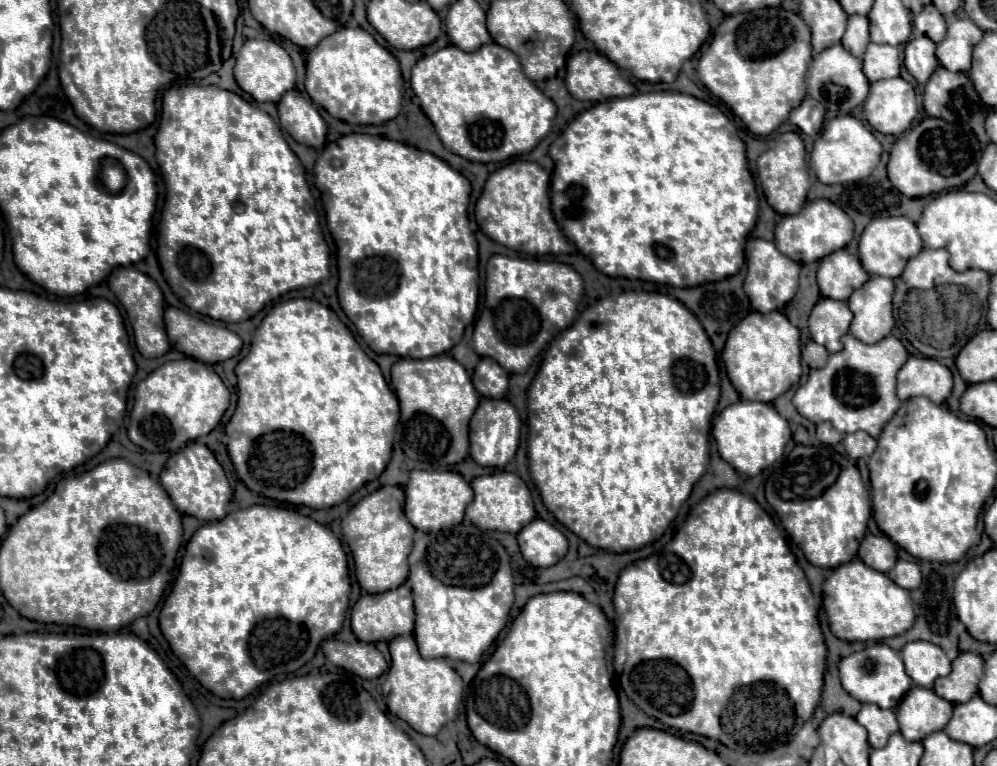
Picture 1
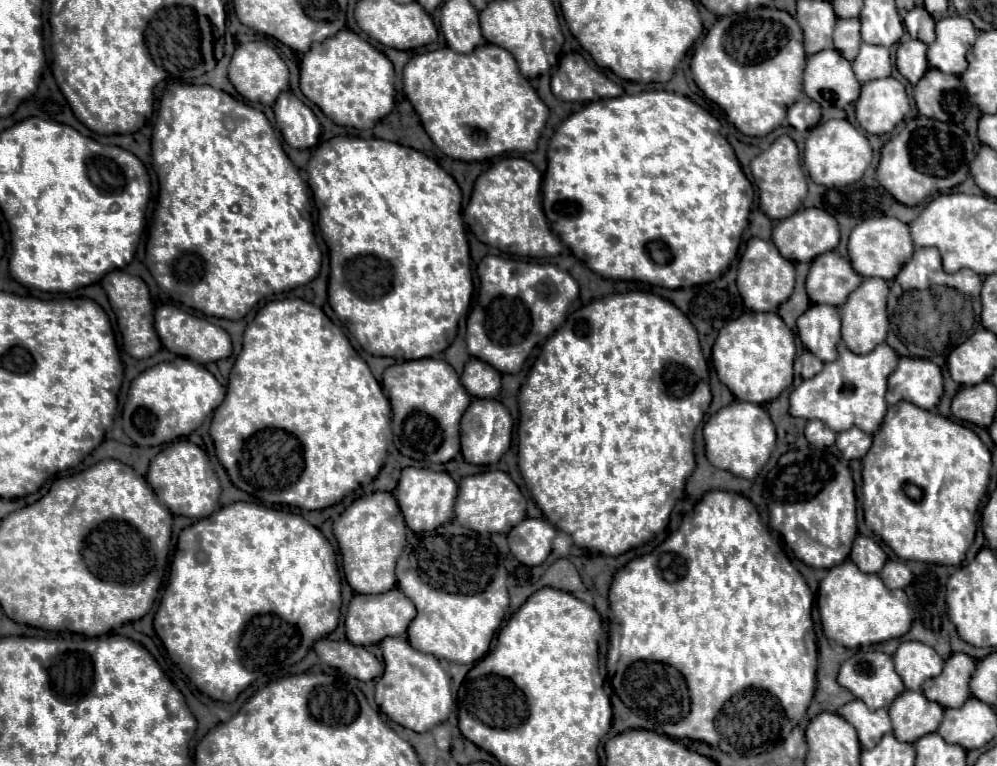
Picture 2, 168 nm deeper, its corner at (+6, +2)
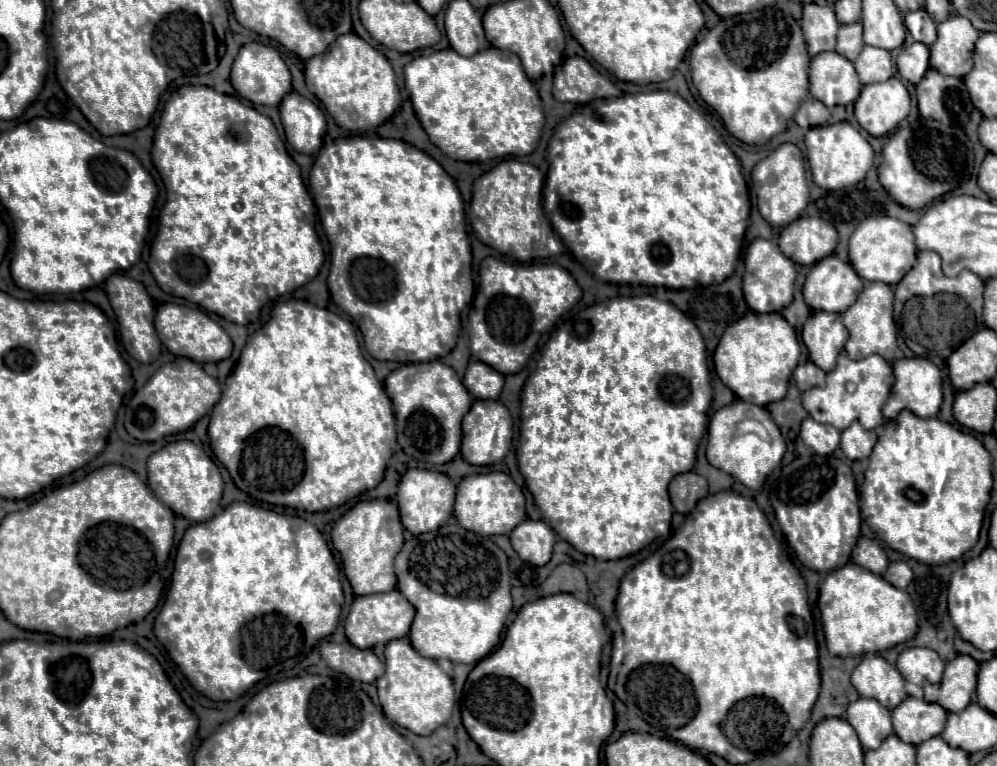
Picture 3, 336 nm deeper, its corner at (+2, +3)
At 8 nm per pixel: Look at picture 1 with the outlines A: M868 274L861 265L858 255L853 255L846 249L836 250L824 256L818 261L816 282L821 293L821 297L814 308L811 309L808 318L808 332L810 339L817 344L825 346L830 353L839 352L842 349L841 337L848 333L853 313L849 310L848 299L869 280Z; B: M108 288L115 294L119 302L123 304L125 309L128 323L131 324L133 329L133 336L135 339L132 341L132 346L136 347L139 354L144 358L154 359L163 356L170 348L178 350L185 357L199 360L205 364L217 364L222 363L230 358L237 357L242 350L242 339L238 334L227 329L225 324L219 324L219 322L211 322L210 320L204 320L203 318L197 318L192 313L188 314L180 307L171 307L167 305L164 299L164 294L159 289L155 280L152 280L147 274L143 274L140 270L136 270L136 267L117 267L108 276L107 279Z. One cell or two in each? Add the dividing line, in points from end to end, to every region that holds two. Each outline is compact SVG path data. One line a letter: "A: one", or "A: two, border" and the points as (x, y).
A: two, border (821, 297), (834, 299), (847, 301)
B: two, border (167, 305), (163, 310), (163, 324), (171, 347)

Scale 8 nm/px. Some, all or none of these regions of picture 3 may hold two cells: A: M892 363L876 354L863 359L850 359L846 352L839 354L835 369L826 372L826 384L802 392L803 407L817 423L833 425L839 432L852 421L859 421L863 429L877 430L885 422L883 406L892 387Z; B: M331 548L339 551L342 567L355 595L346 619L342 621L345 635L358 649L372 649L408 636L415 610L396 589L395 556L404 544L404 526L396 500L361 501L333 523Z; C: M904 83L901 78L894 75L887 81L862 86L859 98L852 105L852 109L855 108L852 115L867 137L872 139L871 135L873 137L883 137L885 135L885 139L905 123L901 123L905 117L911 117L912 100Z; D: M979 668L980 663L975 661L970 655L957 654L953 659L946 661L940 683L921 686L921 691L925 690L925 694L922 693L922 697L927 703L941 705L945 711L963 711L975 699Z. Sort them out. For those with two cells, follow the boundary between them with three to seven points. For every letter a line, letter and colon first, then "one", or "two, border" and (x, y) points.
A: one
B: two, border (395, 588), (385, 592), (355, 596)
C: one
D: one

